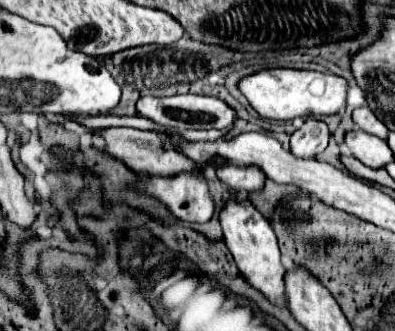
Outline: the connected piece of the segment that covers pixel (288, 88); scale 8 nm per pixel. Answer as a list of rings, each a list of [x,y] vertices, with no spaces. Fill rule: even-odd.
[[[273,68],[251,74],[239,82],[239,90],[251,102],[261,118],[271,120],[293,120],[299,116],[333,116],[345,110],[347,82],[341,76],[329,72],[311,70],[289,70]]]

